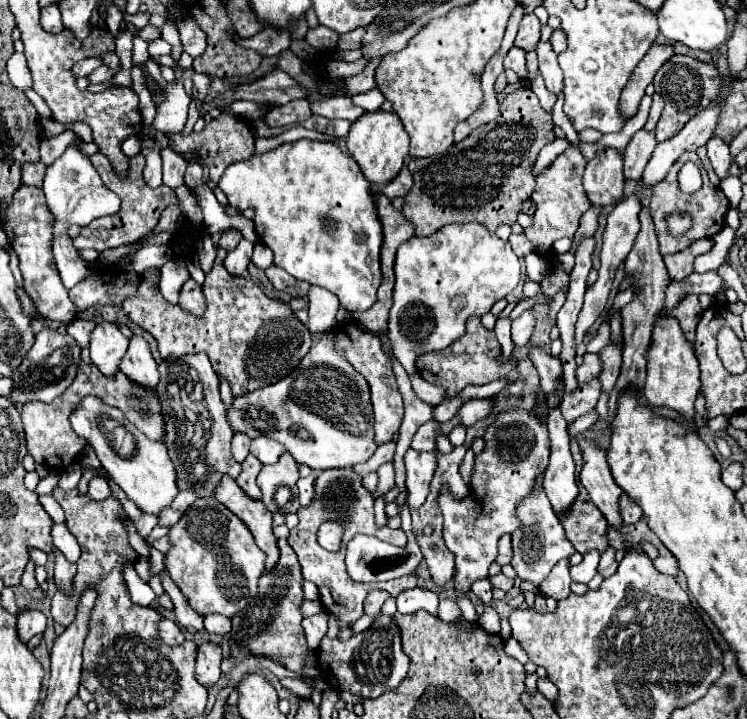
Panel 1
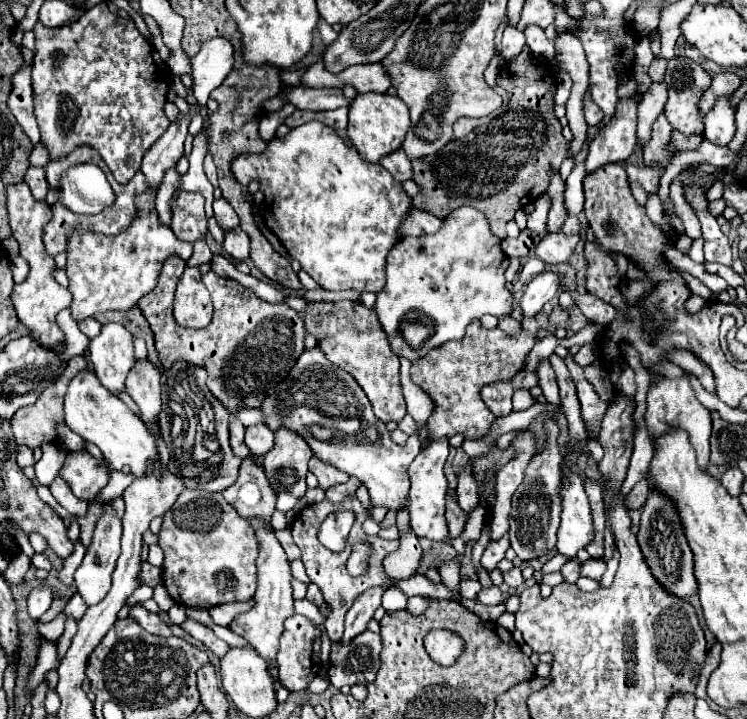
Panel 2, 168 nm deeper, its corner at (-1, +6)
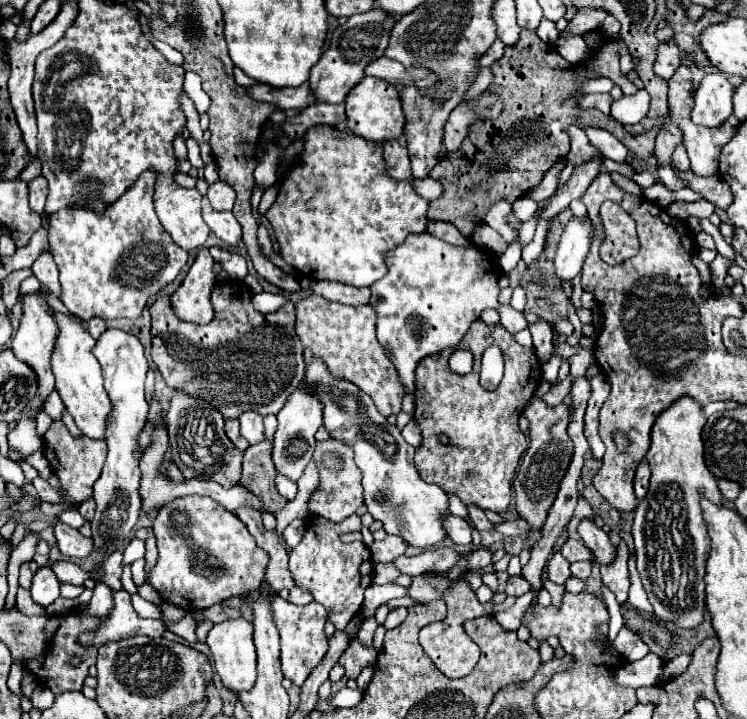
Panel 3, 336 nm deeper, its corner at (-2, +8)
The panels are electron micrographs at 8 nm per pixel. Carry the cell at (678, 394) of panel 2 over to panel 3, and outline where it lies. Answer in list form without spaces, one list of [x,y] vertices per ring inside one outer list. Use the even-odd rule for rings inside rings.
[[[681,397],[665,409],[651,431],[651,447],[647,451],[647,461],[653,471],[651,485],[647,495],[639,501],[635,509],[635,557],[637,557],[637,571],[643,583],[643,589],[655,607],[655,615],[667,623],[673,623],[681,629],[693,629],[697,627],[705,617],[705,565],[709,557],[709,533],[707,523],[703,519],[701,511],[701,497],[707,497],[711,503],[721,505],[723,495],[717,489],[717,479],[707,471],[703,461],[703,441],[701,441],[701,429],[705,425],[705,417],[701,413],[701,405],[697,401],[691,401],[691,397]]]

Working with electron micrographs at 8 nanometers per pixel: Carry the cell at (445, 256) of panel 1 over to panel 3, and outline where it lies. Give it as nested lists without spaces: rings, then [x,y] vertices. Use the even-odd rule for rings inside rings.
[[[421,233],[421,235],[409,235],[401,245],[397,245],[393,251],[385,253],[385,263],[387,263],[387,275],[375,281],[371,289],[371,307],[377,313],[377,341],[381,347],[387,351],[391,363],[395,365],[399,379],[405,387],[405,393],[415,391],[415,367],[417,363],[427,357],[441,353],[447,347],[457,347],[459,341],[465,337],[469,325],[479,319],[481,311],[487,307],[493,307],[501,315],[501,325],[509,333],[517,333],[521,329],[527,329],[525,317],[515,311],[511,305],[501,307],[497,303],[499,295],[499,277],[501,277],[501,267],[497,263],[497,257],[487,255],[487,251],[471,245],[471,247],[455,247],[449,243],[443,243],[441,239],[435,239],[431,233]]]

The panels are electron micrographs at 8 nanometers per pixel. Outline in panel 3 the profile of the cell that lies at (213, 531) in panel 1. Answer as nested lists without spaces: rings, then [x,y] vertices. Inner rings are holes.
[[[185,495],[169,501],[157,511],[153,531],[159,557],[147,573],[147,585],[151,585],[163,601],[193,611],[261,587],[267,553],[251,541],[247,527],[211,497]]]

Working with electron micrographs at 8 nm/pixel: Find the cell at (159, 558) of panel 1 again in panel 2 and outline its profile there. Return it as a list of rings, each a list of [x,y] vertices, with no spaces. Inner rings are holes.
[[[142,561],[142,583],[150,587],[162,585],[162,569],[150,565],[148,561]]]

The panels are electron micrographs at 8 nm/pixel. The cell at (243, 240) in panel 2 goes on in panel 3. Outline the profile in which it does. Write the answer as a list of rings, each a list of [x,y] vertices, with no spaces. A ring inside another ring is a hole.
[[[203,197],[203,221],[211,227],[211,231],[229,245],[241,241],[241,225],[233,217],[231,211],[215,211],[207,197]]]

